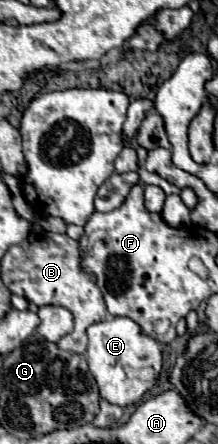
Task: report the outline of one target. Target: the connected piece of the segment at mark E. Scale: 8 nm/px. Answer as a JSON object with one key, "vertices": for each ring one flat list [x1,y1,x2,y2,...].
{"vertices":[[112,317,100,323,94,323,88,327,88,349,86,349,86,361,90,367,90,373,94,375,100,397,106,399,112,405,130,407,138,403,144,395,146,383,138,377,140,371,152,369,152,387,156,385,156,379,162,371,162,349,156,339,150,335,142,335,140,327,128,319,128,317]]}

